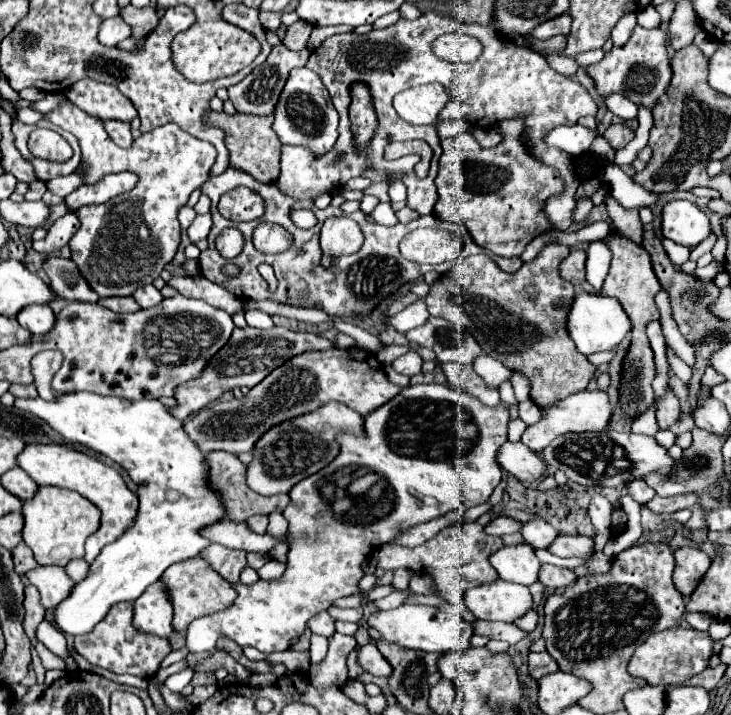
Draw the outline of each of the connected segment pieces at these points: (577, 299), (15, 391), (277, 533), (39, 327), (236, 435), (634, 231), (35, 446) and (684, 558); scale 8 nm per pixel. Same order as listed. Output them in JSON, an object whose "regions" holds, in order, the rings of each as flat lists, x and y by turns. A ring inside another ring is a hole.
{"regions":[[[580,289,574,295,574,301,572,301,568,317,566,317,566,331,568,331,570,339,574,341,576,349,584,355,590,355,596,351,614,349,624,339,624,335,630,331,630,319,626,317,618,299,586,293,584,289]],[[10,385,10,393,14,397,38,397,38,391,34,385]],[[272,513,268,533,272,533,274,537,282,537,286,531,288,531,288,521,284,519,284,515,282,513]],[[28,305,16,315,16,321,30,333,50,331,50,327,54,327,54,319,56,315,48,305]],[[358,347,304,351,274,369,242,399,220,401,210,405,208,409,202,409,194,419,184,423,184,429,202,453,218,449,230,453,252,451,258,435,262,435,262,431,268,431,274,423,280,423,282,419,310,413,328,401,340,401,360,415,366,415,374,411,374,407,380,407,380,403,390,401,400,391,402,387,390,383,380,361,370,351]],[[610,191,606,193,604,203,606,203,606,211,608,211,610,219,612,219,614,229,622,229,622,235,626,235,630,239,636,239,636,243,640,243,640,237,642,237,642,225,640,225,640,219,638,219,640,209,624,209,610,195]],[[28,443,24,447,24,451,16,457,16,463,38,485,56,485,56,487,76,491,76,493,80,493,82,497,86,497,88,501,92,501,100,509,100,513,102,513,100,527,86,541,84,559,88,563,92,563,96,559,98,551,106,543,112,543,114,539,118,539,118,535,122,535,122,531,134,521,134,515,138,513,138,497,126,487,122,475,116,469,100,463,98,459,88,457,86,453,80,453,80,451,70,449,66,445,56,445,56,443]],[[680,547,674,551,674,557,674,585,682,595,690,595,710,567,710,557,696,547]]]}

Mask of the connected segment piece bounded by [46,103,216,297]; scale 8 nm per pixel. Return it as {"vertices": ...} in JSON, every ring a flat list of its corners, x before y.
{"vertices":[[72,103,46,113,46,119,78,139,82,163,86,163,84,184,98,182,106,173,114,171,132,171,138,175,138,183,132,191,102,205,80,207,76,215,82,225,68,243,72,251,70,259,78,265,92,291,100,297,132,295,138,287,152,283,176,255,180,243,178,209,188,201,190,193,210,177,216,149,212,143,192,137,174,123,142,133,134,145,122,149,106,135,100,119,86,115]]}

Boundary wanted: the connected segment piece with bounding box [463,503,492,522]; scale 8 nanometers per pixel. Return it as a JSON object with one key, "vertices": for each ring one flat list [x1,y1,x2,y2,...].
{"vertices":[[484,503,476,507,470,508,469,510,465,512,464,517,463,517,463,522,474,522,481,515,489,512,491,508,492,507,488,503]]}

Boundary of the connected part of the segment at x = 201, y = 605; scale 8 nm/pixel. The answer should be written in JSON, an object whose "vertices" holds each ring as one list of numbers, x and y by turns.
{"vertices":[[200,556,171,565,166,569,166,573,162,575,162,579,168,585,170,599,172,599,172,605,174,605,172,625,182,633,186,631,190,621,194,621,196,617,202,617,206,613,210,615,210,613,222,611,234,601,232,587,214,569,210,569,210,565]]}

